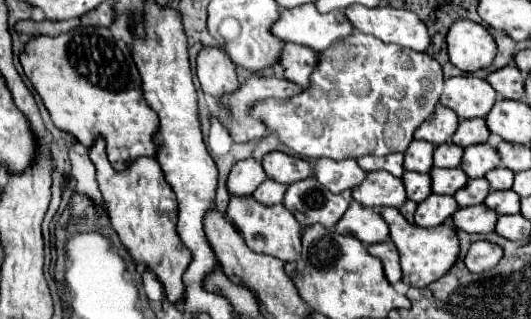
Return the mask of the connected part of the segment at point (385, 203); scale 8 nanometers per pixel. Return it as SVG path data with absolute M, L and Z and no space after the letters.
M387 171L367 173L363 185L353 189L353 199L365 207L401 207L407 201L405 185Z

